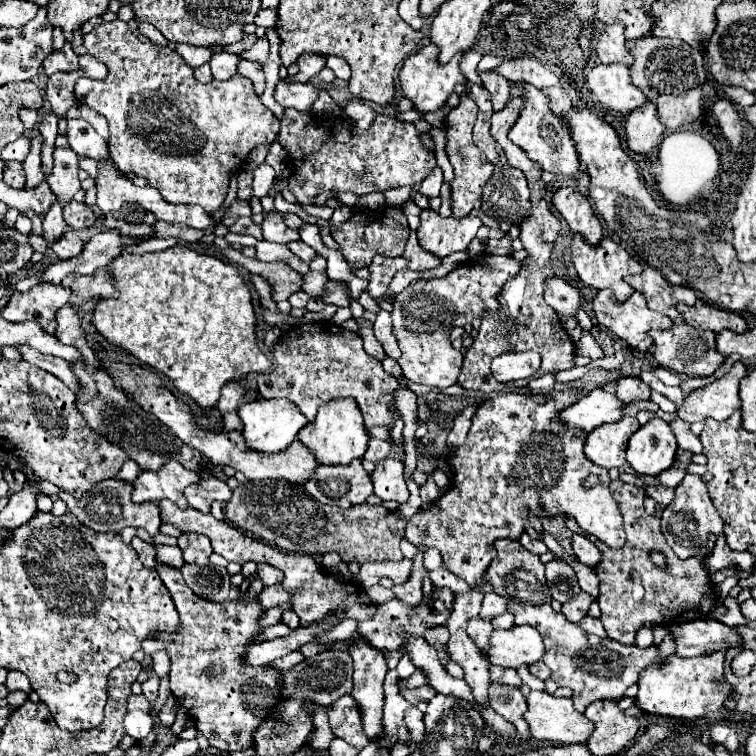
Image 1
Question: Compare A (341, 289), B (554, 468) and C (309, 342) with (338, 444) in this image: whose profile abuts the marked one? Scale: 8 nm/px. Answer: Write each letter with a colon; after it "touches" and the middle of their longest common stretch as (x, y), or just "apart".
A: apart
B: apart
C: touches (341, 398)

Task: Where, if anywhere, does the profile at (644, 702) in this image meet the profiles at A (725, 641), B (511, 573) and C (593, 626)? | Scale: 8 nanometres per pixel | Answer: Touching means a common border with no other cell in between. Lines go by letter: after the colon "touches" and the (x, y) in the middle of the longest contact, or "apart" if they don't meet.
A: touches (698, 655)
B: touches (647, 666)
C: apart

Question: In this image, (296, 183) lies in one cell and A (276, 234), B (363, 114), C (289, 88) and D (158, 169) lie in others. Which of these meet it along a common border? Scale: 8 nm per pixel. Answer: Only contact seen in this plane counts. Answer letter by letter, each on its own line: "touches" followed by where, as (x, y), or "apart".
A: apart
B: touches (353, 123)
C: touches (297, 109)
D: touches (279, 129)

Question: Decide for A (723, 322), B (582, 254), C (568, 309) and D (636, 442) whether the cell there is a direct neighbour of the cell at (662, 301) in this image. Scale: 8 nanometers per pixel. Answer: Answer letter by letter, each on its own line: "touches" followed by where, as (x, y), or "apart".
A: touches (684, 303)
B: touches (633, 274)
C: apart
D: apart

